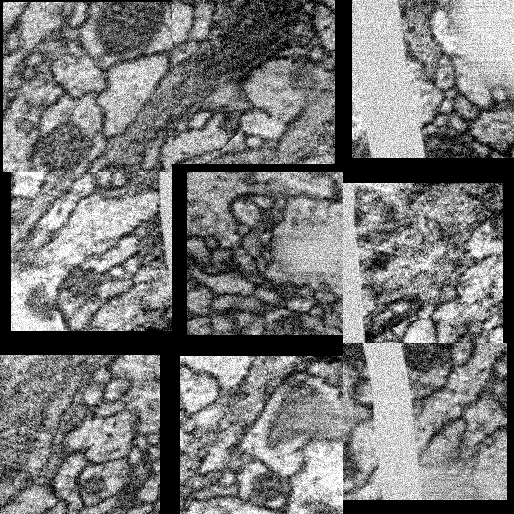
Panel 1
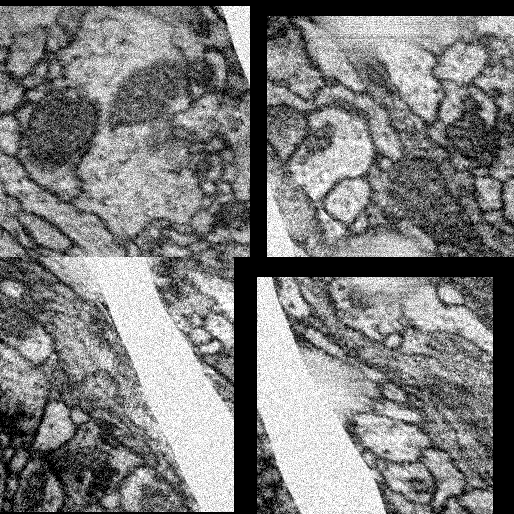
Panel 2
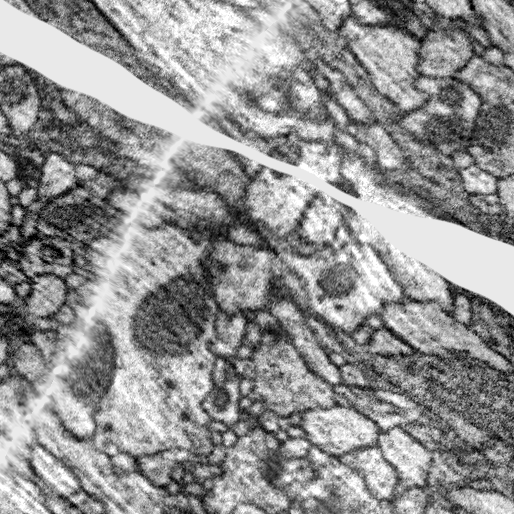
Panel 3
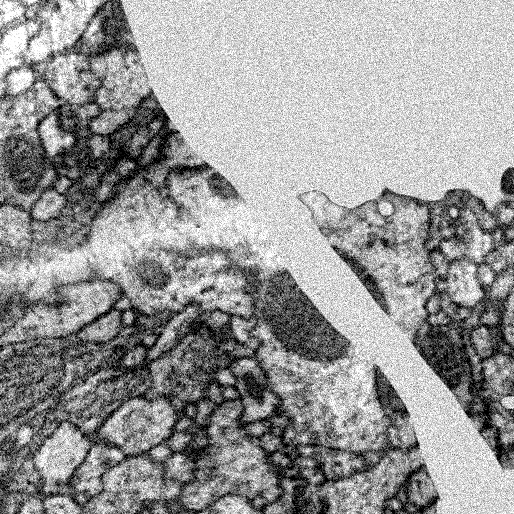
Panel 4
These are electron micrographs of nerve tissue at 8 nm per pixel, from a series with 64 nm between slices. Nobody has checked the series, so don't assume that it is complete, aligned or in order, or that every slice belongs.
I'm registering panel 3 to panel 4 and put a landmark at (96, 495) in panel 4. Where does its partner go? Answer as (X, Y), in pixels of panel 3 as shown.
(369, 491)

